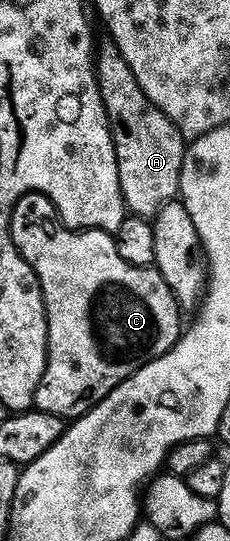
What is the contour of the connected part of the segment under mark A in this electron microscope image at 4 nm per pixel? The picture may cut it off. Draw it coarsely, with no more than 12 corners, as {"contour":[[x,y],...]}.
{"contour":[[112,38],[93,71],[126,211],[178,197],[186,139]]}

